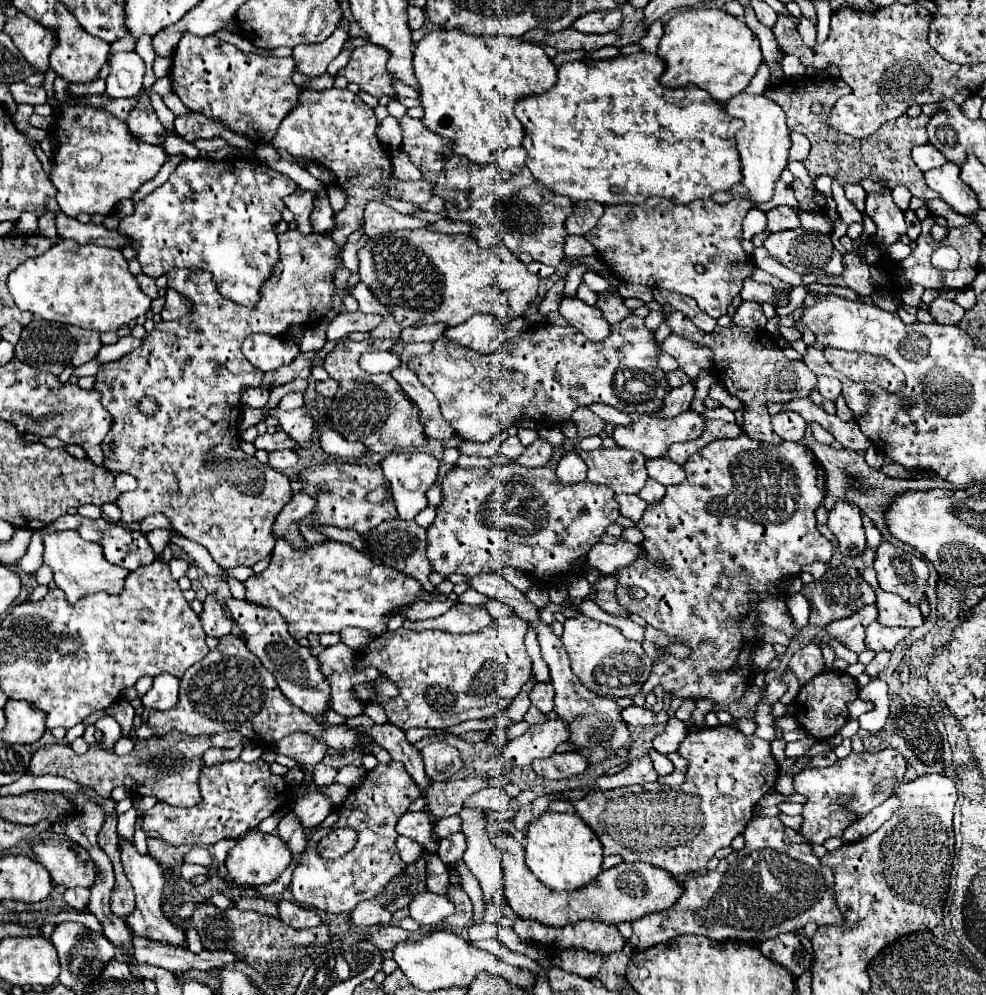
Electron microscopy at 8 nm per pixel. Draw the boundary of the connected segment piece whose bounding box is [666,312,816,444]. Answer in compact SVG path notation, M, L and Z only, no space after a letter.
M682 312L668 314L666 322L672 328L672 334L688 338L696 344L704 344L714 352L712 372L716 374L716 380L724 382L726 390L746 404L744 424L742 424L744 434L756 442L780 444L782 440L770 430L767 402L788 402L794 398L810 396L810 392L814 390L816 374L808 370L808 366L802 360L794 360L794 362L788 360L766 330L740 328L740 326L736 328L716 326L714 332L704 332L696 328L694 322L690 322Z

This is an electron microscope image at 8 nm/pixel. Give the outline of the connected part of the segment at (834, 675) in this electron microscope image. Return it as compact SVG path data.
M842 670L820 672L800 688L800 692L794 700L794 708L796 708L794 716L796 716L798 724L810 736L814 736L816 740L826 740L826 738L832 738L848 722L846 704L856 698L858 698L858 684L848 672L842 672Z

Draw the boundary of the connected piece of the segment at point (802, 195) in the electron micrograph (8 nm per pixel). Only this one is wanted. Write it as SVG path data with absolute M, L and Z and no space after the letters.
M794 180L791 184L796 200L802 210L816 210L822 212L822 208L826 208L826 197L816 190L816 188L804 188L800 184L800 180Z

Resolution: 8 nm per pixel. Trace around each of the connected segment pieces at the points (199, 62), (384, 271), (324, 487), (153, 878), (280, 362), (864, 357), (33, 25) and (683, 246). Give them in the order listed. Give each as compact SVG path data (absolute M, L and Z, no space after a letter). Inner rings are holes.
M184 34L184 38L180 40L174 58L172 58L172 86L174 92L178 94L178 98L184 102L184 106L188 106L192 112L200 112L208 118L220 118L222 122L228 124L230 130L234 130L236 134L244 134L248 136L254 144L268 144L282 118L294 108L294 104L298 102L298 86L292 82L292 72L294 72L294 60L292 58L264 58L264 56L256 56L256 54L244 54L240 52L236 46L232 44L224 44L220 40L216 40L214 36L192 36L192 34Z
M396 230L384 236L368 238L366 244L358 250L358 258L360 280L372 290L378 302L392 312L402 328L434 322L454 326L466 322L478 312L494 314L502 324L508 324L510 320L524 316L524 312L536 300L538 276L528 272L526 264L520 262L506 246L502 246L502 242L490 248L480 248L476 244L476 238L472 238L470 234L456 234L452 238L448 234L432 230Z
M336 462L336 464L312 466L310 470L306 470L302 474L302 484L304 484L304 490L318 502L314 508L314 514L318 516L314 522L316 526L330 524L330 526L338 526L338 528L352 528L360 534L368 534L380 522L384 522L388 518L396 518L394 502L384 502L384 504L366 502L366 494L370 490L374 490L380 484L386 484L380 464L362 464L360 466L360 464Z
M120 838L120 852L122 852L122 864L124 864L124 872L128 876L128 880L134 886L134 894L136 894L136 908L132 914L124 916L126 926L134 932L134 936L142 936L154 942L162 942L162 944L170 944L176 948L182 948L186 944L186 934L182 932L180 926L176 926L174 922L170 922L170 918L162 912L162 886L164 886L164 868L160 866L160 862L150 856L150 854L140 854L136 850L136 846L126 840Z
M250 334L242 344L244 356L262 372L290 364L298 356L298 344L270 334Z
M826 348L824 356L836 372L842 372L854 382L872 382L890 394L898 394L906 386L904 374L885 358L872 354L850 354L833 348Z
M18 10L14 18L6 16L4 32L14 40L24 58L38 66L38 72L46 72L48 56L58 44L58 38L52 28L42 26L40 22L28 18L24 12Z
M652 198L648 204L614 204L606 206L604 216L598 226L586 234L586 238L598 248L604 262L610 266L612 274L620 282L644 284L650 288L664 288L680 292L698 302L698 306L712 318L726 314L728 304L740 292L742 280L752 274L754 264L746 258L746 252L740 246L742 238L742 218L746 210L752 208L748 200L730 200L728 204L714 204L712 200L698 200L686 206L674 204L664 198ZM702 264L706 270L702 274L694 272L694 266Z

